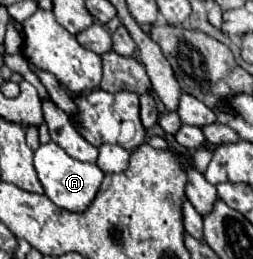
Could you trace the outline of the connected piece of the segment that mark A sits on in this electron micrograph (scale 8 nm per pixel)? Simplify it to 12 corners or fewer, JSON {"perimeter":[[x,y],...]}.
{"perimeter":[[54,141],[34,151],[46,197],[84,213],[104,173],[72,159]]}

